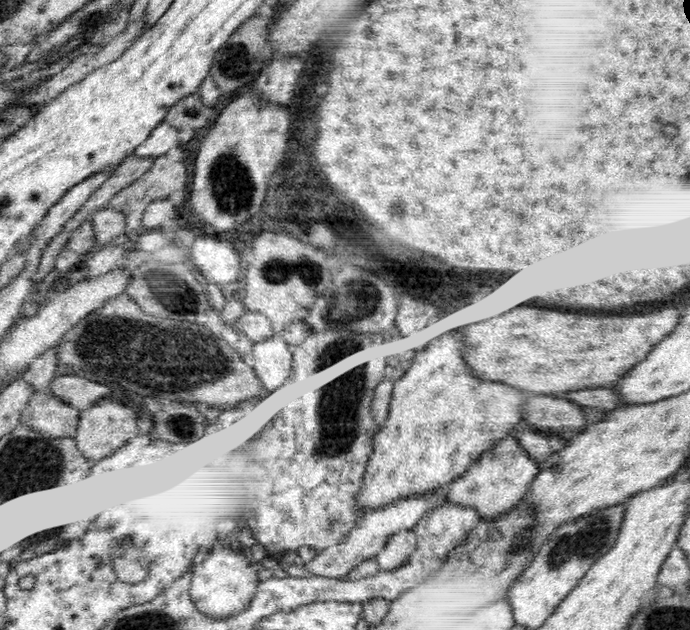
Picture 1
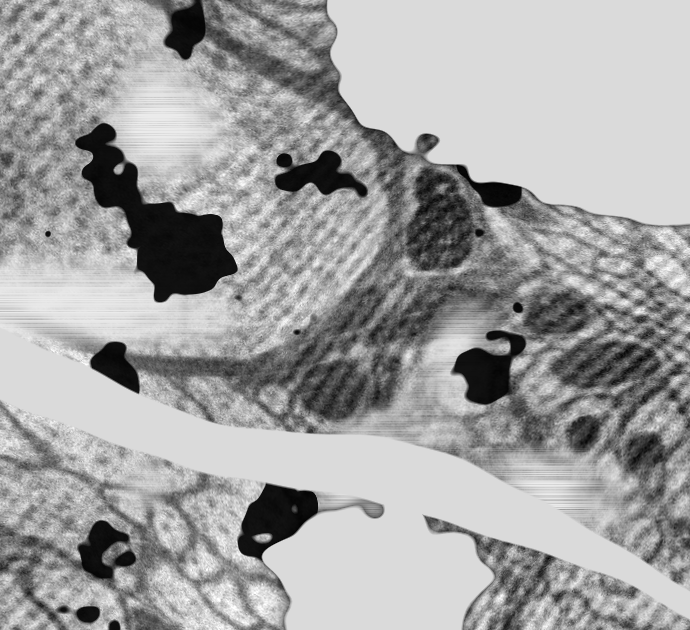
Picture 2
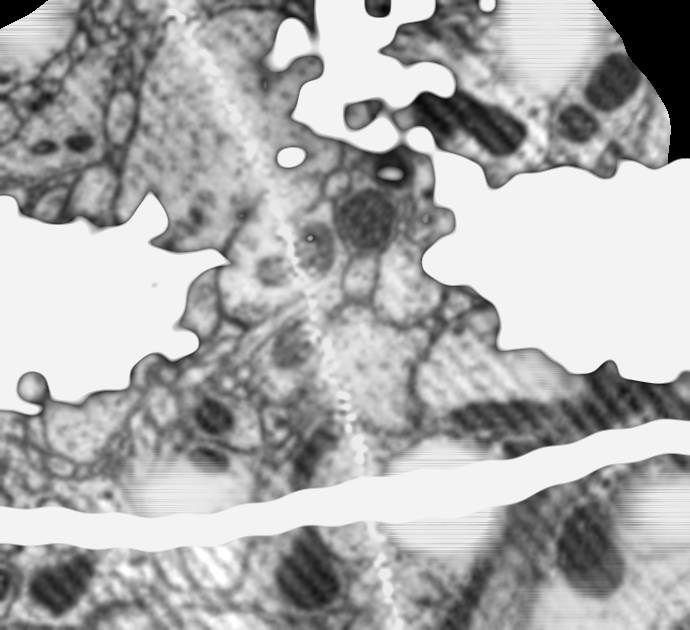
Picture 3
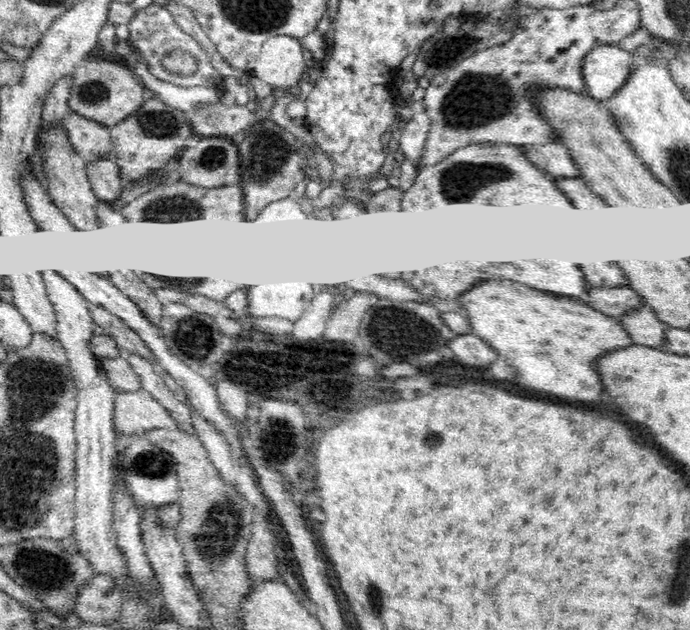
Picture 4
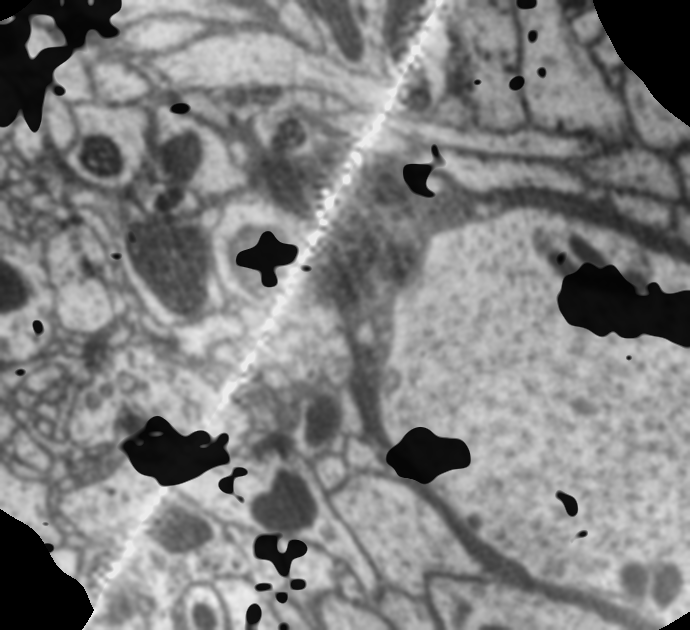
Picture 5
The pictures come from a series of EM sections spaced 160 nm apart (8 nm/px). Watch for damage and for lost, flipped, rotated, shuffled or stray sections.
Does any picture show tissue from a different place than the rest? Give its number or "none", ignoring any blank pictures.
3

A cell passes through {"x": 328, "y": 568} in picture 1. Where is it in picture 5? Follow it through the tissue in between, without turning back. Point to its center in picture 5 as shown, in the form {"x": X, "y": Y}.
{"x": 275, "y": 492}

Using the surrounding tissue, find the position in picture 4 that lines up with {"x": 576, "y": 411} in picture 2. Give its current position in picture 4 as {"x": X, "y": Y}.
{"x": 218, "y": 176}

